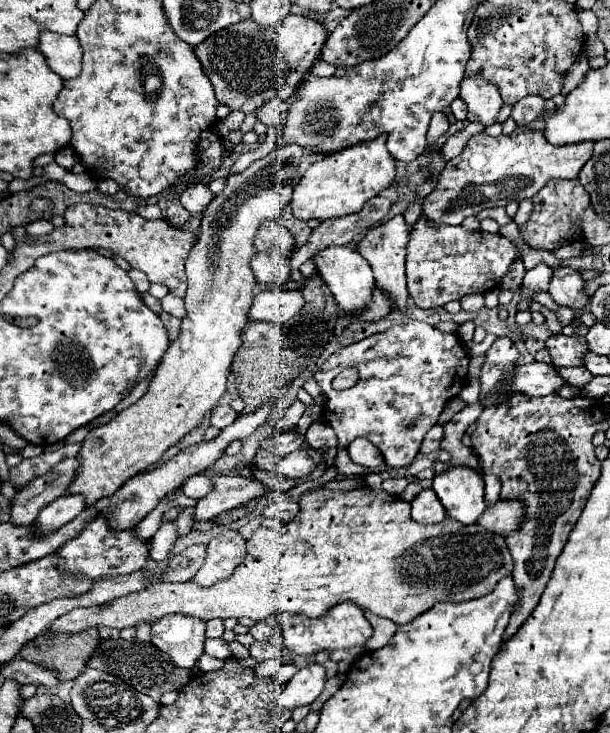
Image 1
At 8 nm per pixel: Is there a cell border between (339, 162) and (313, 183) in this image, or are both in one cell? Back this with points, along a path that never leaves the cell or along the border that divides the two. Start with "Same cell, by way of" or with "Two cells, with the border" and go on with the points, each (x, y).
Same cell, by way of (337, 166)

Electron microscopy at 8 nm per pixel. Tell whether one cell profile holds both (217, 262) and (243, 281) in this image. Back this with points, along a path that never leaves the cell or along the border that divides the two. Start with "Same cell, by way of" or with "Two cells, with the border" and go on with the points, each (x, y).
Same cell, by way of (235, 265)

